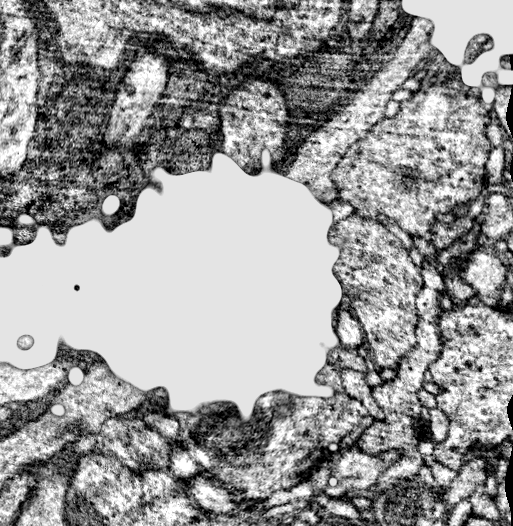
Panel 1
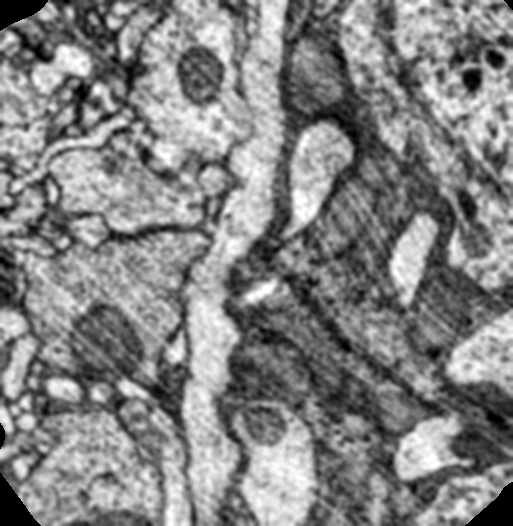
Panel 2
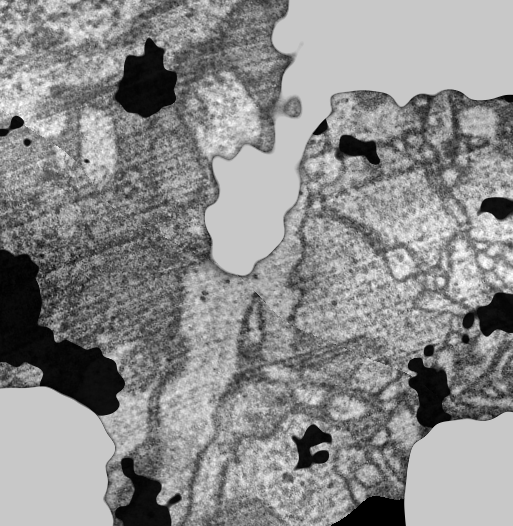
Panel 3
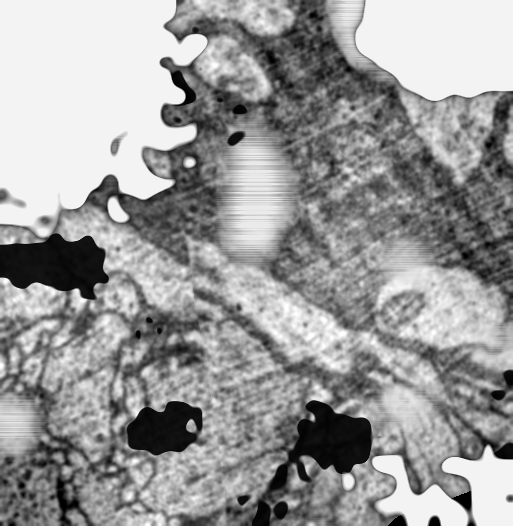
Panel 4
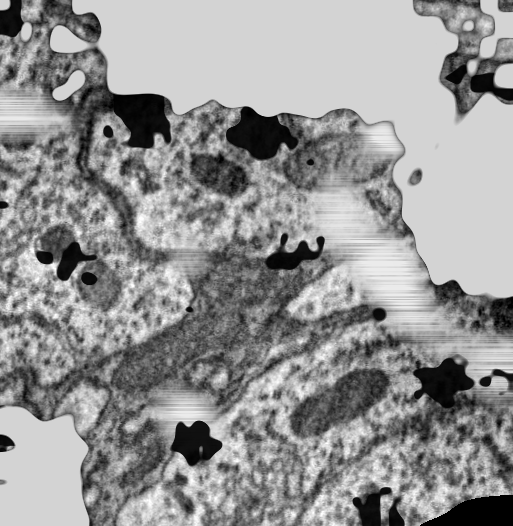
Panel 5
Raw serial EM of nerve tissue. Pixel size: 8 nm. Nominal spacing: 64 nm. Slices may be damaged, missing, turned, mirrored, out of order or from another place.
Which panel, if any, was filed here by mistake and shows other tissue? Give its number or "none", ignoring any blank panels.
5

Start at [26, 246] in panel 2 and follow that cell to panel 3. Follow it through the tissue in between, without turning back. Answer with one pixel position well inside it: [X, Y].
[437, 302]

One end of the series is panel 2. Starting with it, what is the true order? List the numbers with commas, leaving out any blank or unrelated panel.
2, 3, 1, 4

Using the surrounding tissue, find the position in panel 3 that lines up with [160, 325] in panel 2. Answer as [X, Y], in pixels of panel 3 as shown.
[314, 322]

